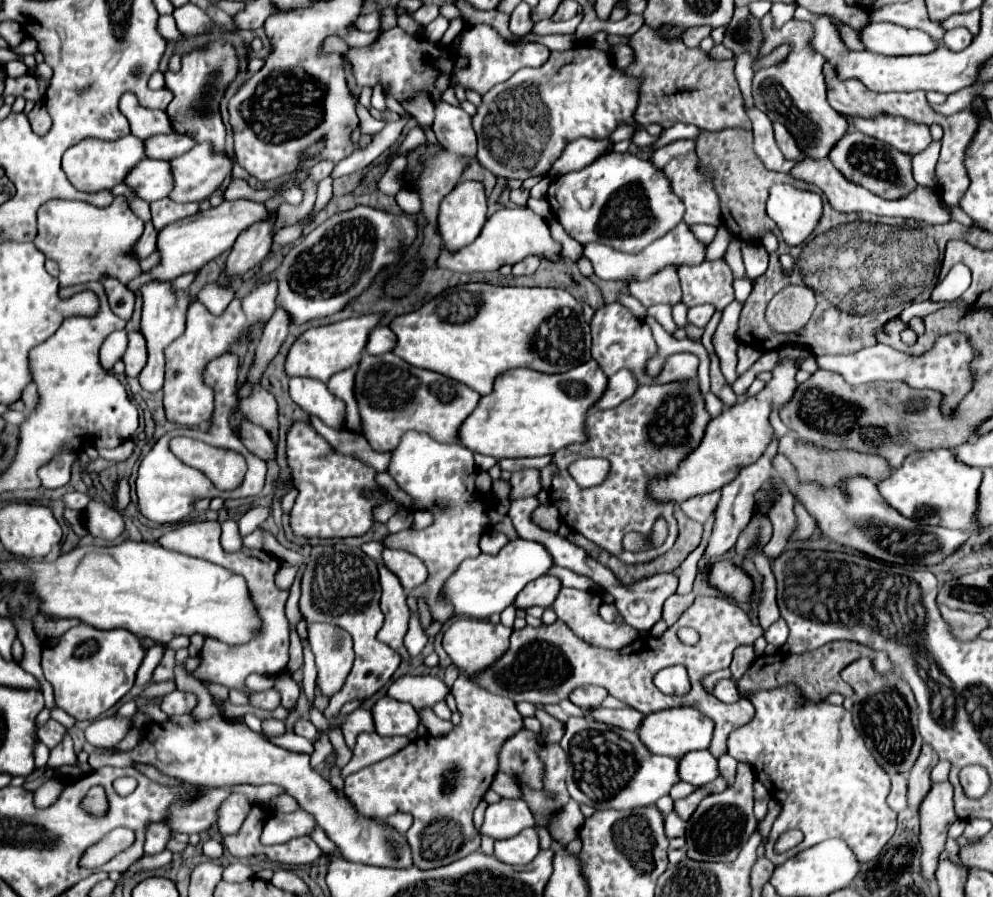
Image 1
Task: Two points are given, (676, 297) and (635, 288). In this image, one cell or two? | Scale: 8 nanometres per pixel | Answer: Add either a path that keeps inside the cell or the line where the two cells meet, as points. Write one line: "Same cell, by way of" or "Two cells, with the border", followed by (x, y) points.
Same cell, by way of (656, 295)

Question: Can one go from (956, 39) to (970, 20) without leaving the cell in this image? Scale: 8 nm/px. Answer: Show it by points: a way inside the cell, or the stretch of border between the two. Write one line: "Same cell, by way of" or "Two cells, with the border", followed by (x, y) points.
Two cells, with the border (945, 31), (949, 31), (958, 27), (965, 27), (967, 30), (970, 30), (970, 33), (973, 36)

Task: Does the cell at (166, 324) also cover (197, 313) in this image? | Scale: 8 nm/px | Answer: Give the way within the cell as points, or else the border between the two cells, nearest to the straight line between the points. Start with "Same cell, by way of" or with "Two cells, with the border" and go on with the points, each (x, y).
Two cells, with the border (163, 390), (163, 382), (165, 381), (165, 350), (172, 341), (175, 341), (185, 331), (186, 313), (191, 302)

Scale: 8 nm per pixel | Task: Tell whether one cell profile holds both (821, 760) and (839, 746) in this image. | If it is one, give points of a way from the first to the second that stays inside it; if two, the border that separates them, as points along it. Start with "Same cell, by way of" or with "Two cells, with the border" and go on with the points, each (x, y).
Same cell, by way of (835, 754)

